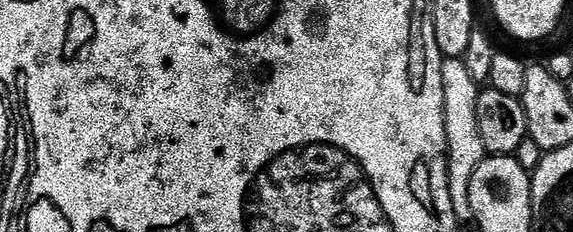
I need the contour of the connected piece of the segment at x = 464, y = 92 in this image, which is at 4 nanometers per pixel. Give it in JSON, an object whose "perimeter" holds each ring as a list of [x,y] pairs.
{"perimeter":[[[445,59],[442,65],[442,89],[444,90],[444,124],[448,142],[448,188],[450,201],[458,213],[470,212],[470,181],[474,169],[484,158],[486,152],[482,145],[482,133],[478,133],[478,97],[482,90],[476,83],[463,59]]]}

